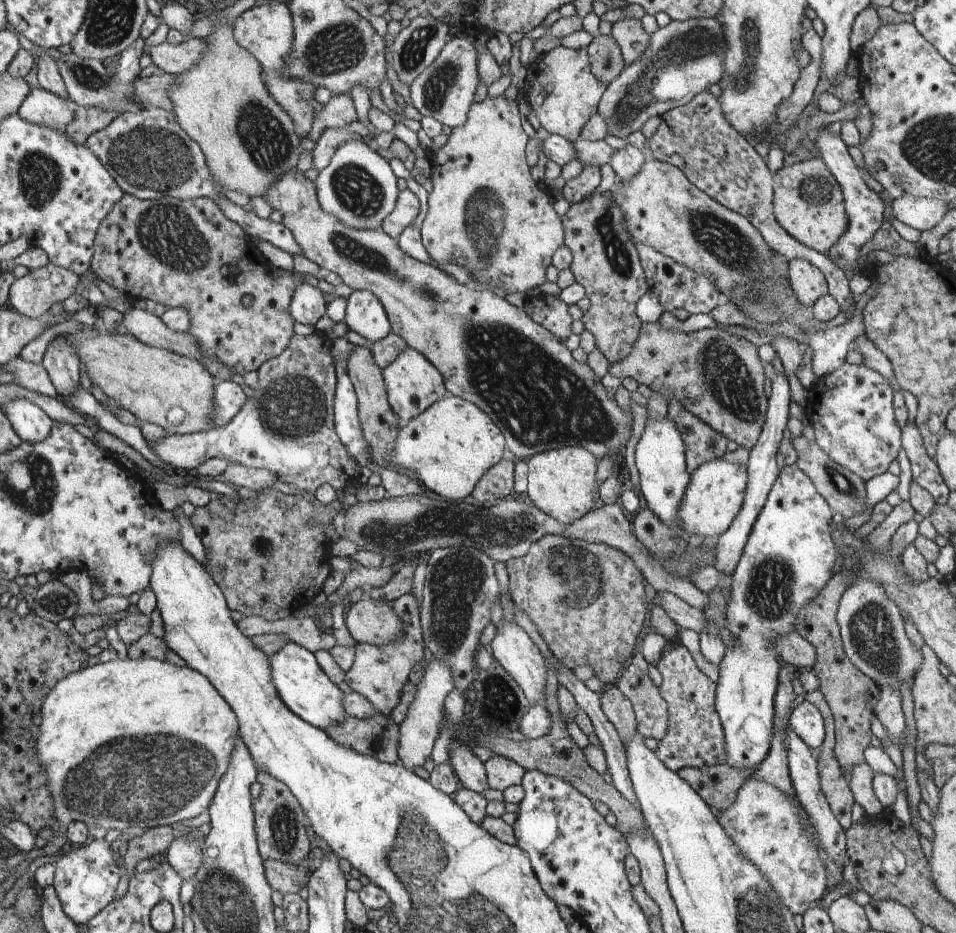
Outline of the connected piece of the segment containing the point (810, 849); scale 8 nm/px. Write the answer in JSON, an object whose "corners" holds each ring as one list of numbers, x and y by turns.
{"corners":[[749,779,736,792,736,802,716,818,738,850,764,874,779,900,793,915,802,915,812,902,827,894,826,868,816,852,816,844,800,822,800,810,776,786]]}

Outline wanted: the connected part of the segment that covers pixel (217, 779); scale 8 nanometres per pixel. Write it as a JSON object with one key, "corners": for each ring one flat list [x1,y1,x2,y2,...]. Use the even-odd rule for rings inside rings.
{"corners":[[127,659,127,660,114,660,106,663,100,663,97,666,92,666,92,668,87,667,86,669,81,669,80,671,74,672,69,675,67,679,64,679,52,690,50,695,47,697,47,702,43,707,42,724,40,724,40,732,43,734,40,736,39,744,36,744,37,749,37,759,39,762,47,768,48,776,48,788,52,791,52,796,56,800,56,822,61,829,65,828,70,824,70,822,84,822,88,826,99,826,104,829,126,829,130,830,132,828,140,828,140,832,144,832,144,829,148,830,150,828,156,828,157,825,172,825,180,824,183,820,196,820,196,816,200,816,203,812,209,812,211,805,216,797,216,792,219,791,219,787,225,773,228,771,229,765,231,764,232,754,236,748,237,739,239,738,239,718,235,713,235,710,231,708,231,704,221,695,218,689,208,681,206,676,202,673,197,672,195,669,189,668,188,666,174,666,168,661,162,661,157,659]]}

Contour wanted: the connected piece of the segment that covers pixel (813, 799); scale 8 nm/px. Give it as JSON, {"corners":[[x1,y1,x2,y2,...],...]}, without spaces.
{"corners":[[788,724,788,728,786,728,786,734,788,734,789,774,796,797,800,804,802,804,804,810,808,812,808,818,812,820,812,824,814,824,814,828,816,828,816,834,818,834,818,840,820,840,820,846,824,848,824,852,826,852,840,868,844,868,844,866,848,864,845,831,838,823,838,820,836,820,836,816,832,814,832,810,830,810,830,806,828,806,828,802,826,802,826,798,824,798,824,794,822,794,820,790,816,752,811,750,796,732,792,731,790,724]]}

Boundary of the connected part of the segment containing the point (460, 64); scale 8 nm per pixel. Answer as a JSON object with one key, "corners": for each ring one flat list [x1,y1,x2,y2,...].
{"corners":[[453,33,438,58,410,84,410,102,423,117,434,118,439,124,454,129,466,123,476,88,476,50,466,35,457,36]]}

